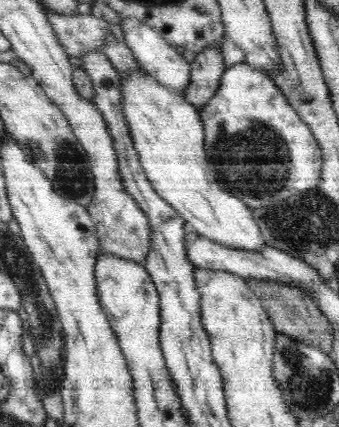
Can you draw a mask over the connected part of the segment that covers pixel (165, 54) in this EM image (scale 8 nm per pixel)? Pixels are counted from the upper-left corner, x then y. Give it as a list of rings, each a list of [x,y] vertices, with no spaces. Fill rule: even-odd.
[[[122,18],[122,31],[124,33],[124,42],[131,49],[135,59],[143,68],[145,74],[155,78],[157,82],[173,91],[177,91],[179,95],[184,96],[190,84],[190,63],[185,61],[183,55],[179,55],[170,43],[156,30],[150,26],[139,22],[133,18]]]

